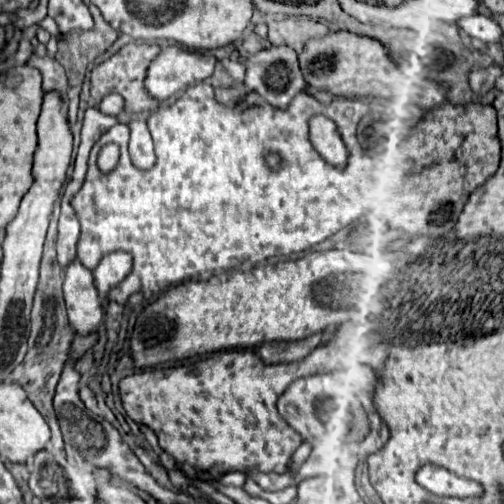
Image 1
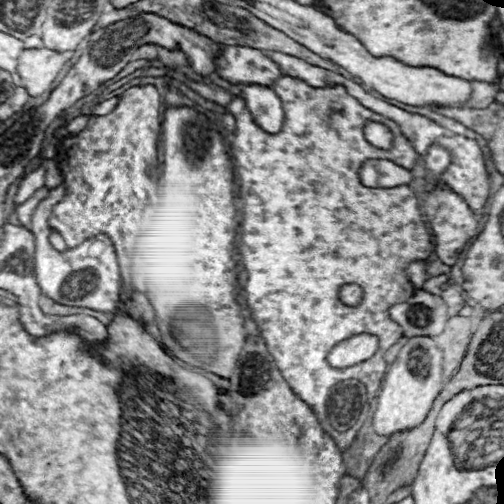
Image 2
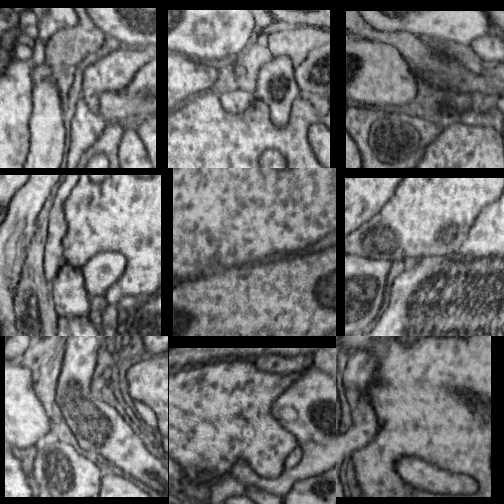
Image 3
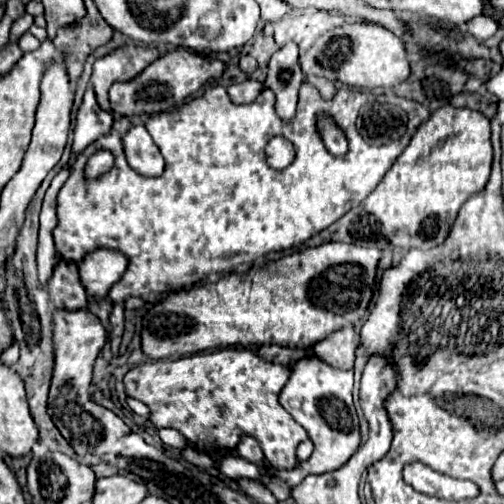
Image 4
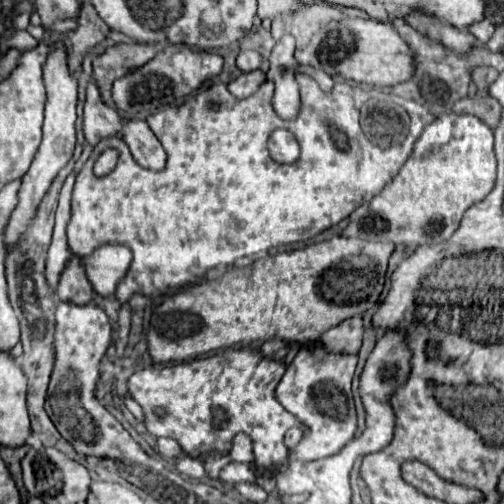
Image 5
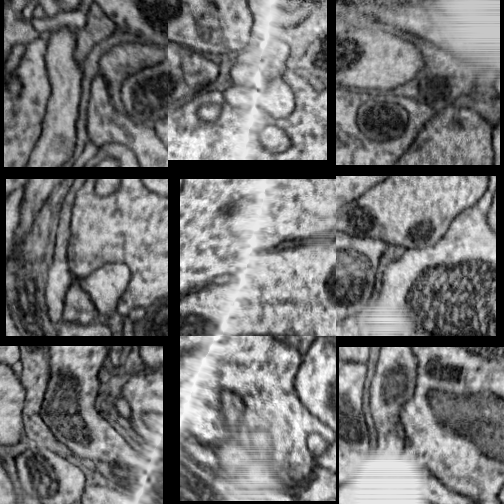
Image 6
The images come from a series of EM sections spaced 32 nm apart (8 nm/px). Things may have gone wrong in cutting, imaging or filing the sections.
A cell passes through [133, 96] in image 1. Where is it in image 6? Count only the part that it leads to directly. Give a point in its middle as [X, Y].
[129, 58]

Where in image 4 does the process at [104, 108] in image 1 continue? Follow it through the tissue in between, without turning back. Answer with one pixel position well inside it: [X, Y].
[181, 72]

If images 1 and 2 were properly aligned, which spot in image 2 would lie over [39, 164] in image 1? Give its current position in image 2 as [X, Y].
[387, 61]

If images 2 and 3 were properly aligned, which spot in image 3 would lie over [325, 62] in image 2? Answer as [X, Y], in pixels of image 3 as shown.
[43, 223]

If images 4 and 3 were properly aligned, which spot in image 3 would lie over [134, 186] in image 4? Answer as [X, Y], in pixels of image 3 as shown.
[133, 190]

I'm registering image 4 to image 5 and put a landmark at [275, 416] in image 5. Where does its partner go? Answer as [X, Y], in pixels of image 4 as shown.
[284, 424]

